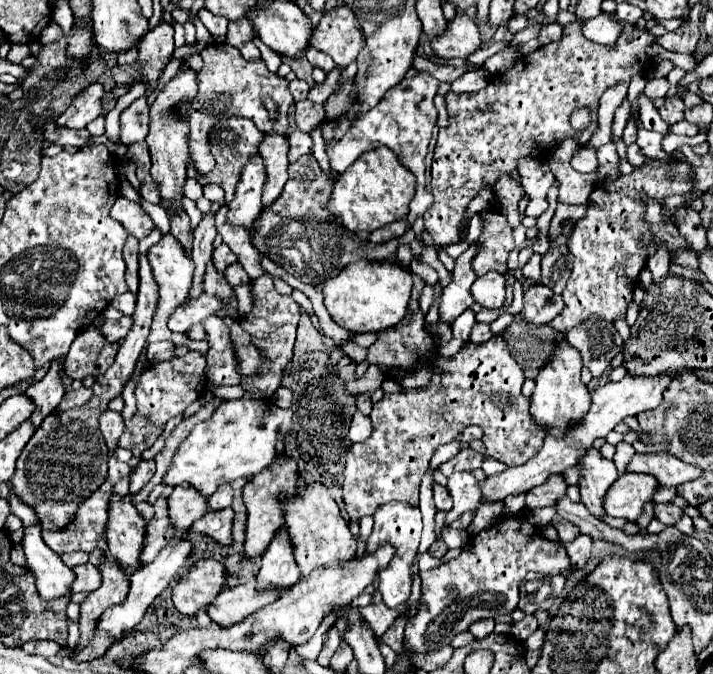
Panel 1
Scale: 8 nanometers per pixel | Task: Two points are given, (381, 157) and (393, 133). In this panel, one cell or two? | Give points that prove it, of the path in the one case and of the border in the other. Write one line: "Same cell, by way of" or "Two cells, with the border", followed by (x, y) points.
Two cells, with the border (344, 171), (362, 154), (386, 145), (398, 155), (399, 161), (406, 168), (413, 171), (416, 177)

